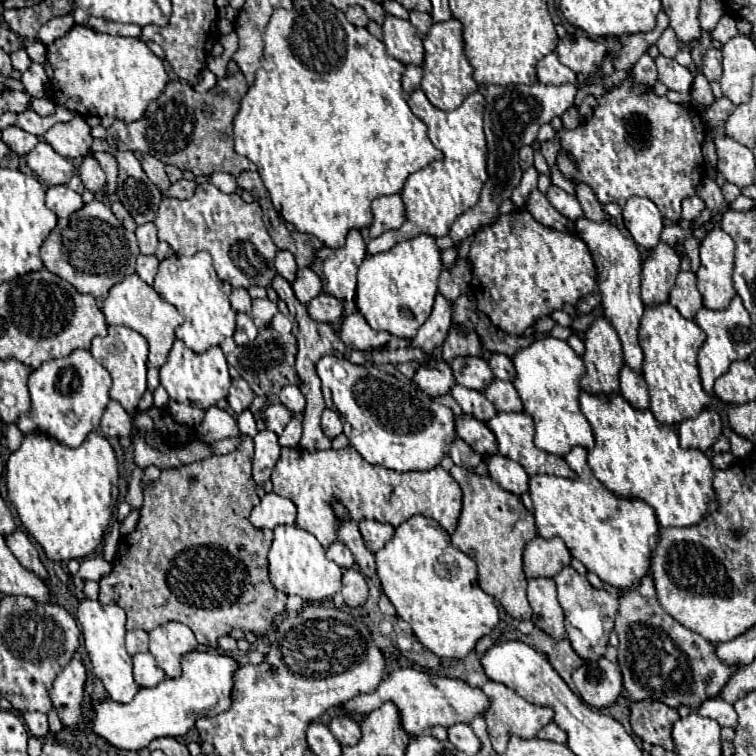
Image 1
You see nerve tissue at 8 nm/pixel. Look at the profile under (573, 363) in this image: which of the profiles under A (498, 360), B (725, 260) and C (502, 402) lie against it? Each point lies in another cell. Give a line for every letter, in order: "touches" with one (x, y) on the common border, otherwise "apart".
A: touches (513, 368)
B: apart
C: touches (518, 395)

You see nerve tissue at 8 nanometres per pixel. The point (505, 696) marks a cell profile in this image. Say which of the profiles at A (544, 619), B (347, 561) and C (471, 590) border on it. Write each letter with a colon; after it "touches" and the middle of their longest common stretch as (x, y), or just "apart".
A: apart
B: apart
C: apart

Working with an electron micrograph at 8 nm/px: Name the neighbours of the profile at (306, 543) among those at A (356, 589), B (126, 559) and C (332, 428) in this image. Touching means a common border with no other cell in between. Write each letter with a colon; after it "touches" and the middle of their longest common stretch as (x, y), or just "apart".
A: touches (341, 580)
B: touches (268, 570)
C: apart

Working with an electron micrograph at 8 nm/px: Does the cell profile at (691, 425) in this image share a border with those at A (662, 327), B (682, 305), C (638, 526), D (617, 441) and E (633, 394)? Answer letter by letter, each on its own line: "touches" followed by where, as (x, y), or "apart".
A: touches (692, 416)
B: apart
C: apart
D: touches (682, 446)
E: apart

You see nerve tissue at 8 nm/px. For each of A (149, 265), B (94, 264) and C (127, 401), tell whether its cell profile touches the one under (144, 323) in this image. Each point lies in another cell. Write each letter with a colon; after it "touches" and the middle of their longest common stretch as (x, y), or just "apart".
A: touches (143, 279)
B: touches (117, 282)
C: touches (139, 334)

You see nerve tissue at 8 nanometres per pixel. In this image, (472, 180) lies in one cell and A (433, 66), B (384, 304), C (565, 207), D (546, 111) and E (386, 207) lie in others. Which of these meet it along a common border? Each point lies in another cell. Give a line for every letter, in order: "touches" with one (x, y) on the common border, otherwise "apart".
A: touches (442, 108)
B: touches (400, 242)
C: apart
D: touches (486, 167)
E: touches (398, 226)

